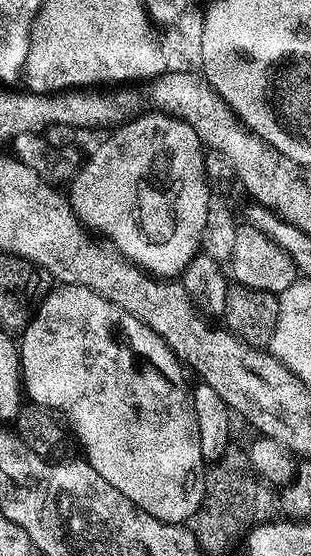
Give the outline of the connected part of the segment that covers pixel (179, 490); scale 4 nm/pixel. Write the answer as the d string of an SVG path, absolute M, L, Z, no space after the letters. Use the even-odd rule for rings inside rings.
M64 283L55 288L55 291L54 288L47 290L46 294L42 296L33 317L26 325L26 330L20 335L20 346L17 350L20 360L20 382L24 388L25 398L31 404L50 408L64 419L66 415L65 422L68 427L68 422L70 422L70 427L74 430L79 445L82 446L81 454L86 462L92 465L92 469L96 469L96 473L100 473L100 477L104 477L104 481L108 481L108 485L120 489L120 493L124 493L124 497L128 497L128 501L132 501L140 509L144 509L144 513L152 513L152 517L165 523L185 524L187 521L193 520L194 515L198 512L200 501L204 497L206 476L200 449L200 437L194 420L194 408L190 405L191 392L188 390L188 383L186 387L185 377L182 376L183 364L178 361L154 363L154 351L165 352L167 350L166 343L151 327L144 325L144 321L140 321L132 313L120 309L120 305L100 297L100 293L71 283Z

